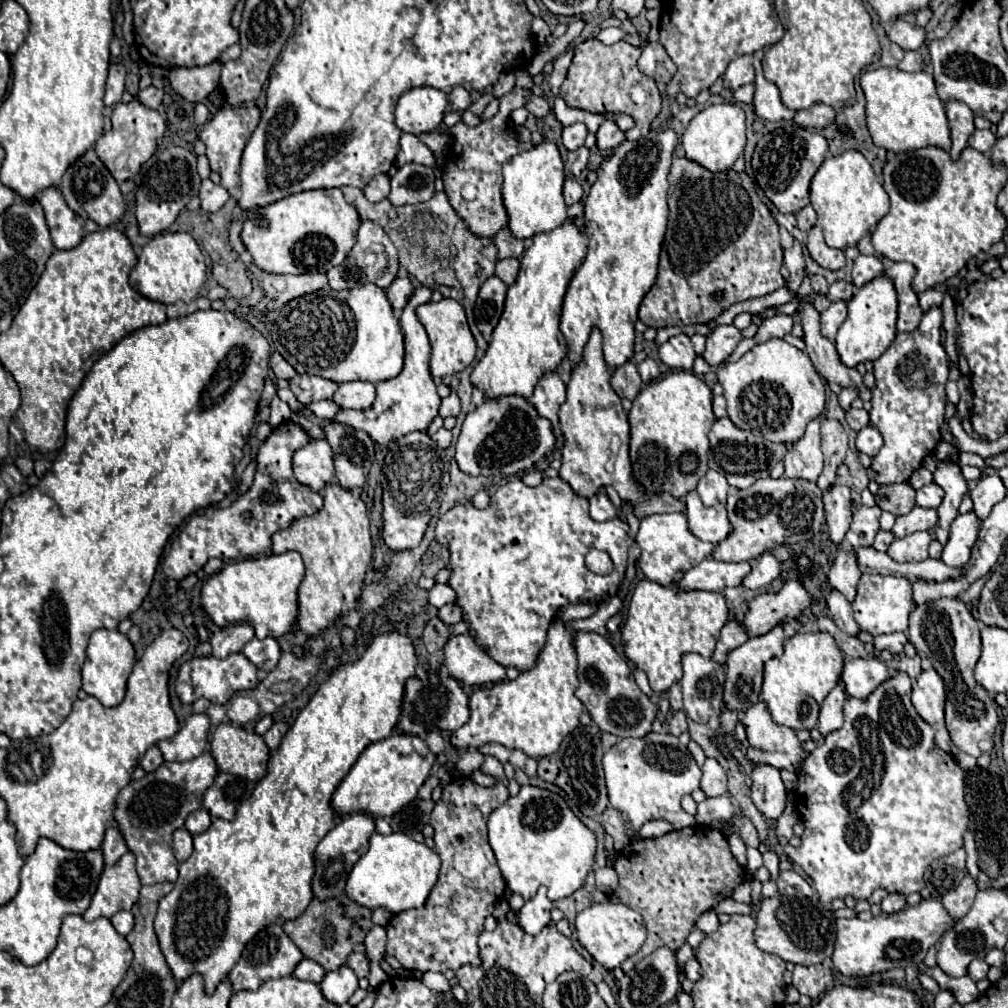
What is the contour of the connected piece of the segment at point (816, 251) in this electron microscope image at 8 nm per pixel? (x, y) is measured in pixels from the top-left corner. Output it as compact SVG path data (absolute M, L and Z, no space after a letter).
M815 224L809 232L809 238L807 238L807 250L811 254L811 258L823 266L823 268L829 268L829 270L839 270L845 266L845 252L843 250L837 250L837 248L829 248L823 240L823 230L819 224Z

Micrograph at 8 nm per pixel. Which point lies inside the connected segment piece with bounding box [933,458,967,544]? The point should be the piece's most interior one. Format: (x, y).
(948, 475)

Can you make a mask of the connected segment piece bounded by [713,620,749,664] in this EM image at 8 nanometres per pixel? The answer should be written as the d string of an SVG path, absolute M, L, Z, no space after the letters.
M727 620L727 624L721 628L721 638L717 640L717 648L713 652L713 660L723 664L727 660L727 654L733 648L741 646L743 642L747 642L747 638L749 638L749 634L747 634L747 630L743 628L741 622Z

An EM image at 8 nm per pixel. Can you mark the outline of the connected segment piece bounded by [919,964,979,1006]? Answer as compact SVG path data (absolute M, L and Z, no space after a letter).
M919 964L919 968L925 970L931 978L935 978L941 990L951 990L953 996L955 996L955 1000L957 1000L961 1006L965 1006L965 1004L969 1004L969 1002L973 1002L973 1000L979 998L979 990L977 990L975 982L973 982L969 976L953 978L953 976L947 976L939 966L927 968L925 964Z

